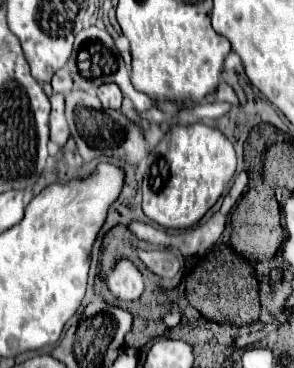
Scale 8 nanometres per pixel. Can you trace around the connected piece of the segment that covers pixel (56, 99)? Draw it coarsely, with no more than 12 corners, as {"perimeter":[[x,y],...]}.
{"perimeter":[[52,94],[50,140],[64,146],[70,130],[64,96]]}

